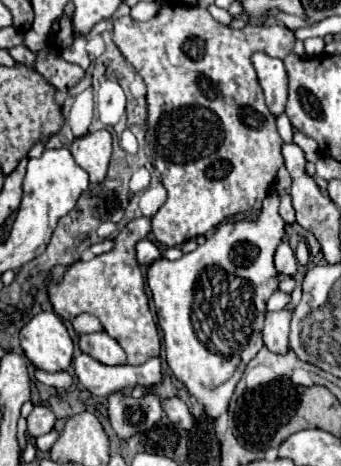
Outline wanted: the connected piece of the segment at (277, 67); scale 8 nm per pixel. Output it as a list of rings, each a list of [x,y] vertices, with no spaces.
[[[257,52],[253,56],[253,66],[257,70],[257,78],[265,92],[265,102],[271,114],[279,116],[287,104],[287,72],[283,60]]]

